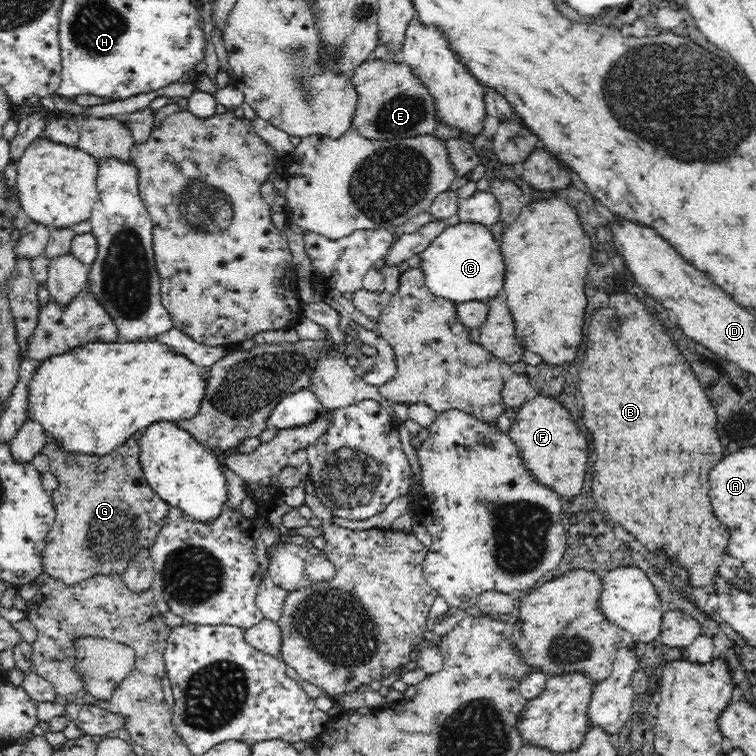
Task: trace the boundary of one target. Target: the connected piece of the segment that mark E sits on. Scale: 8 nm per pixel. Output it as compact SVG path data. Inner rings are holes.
M370 58L356 67L349 81L357 95L351 129L361 137L383 141L431 135L436 131L440 121L435 117L435 102L426 85L414 76L406 64L389 62L386 58Z

